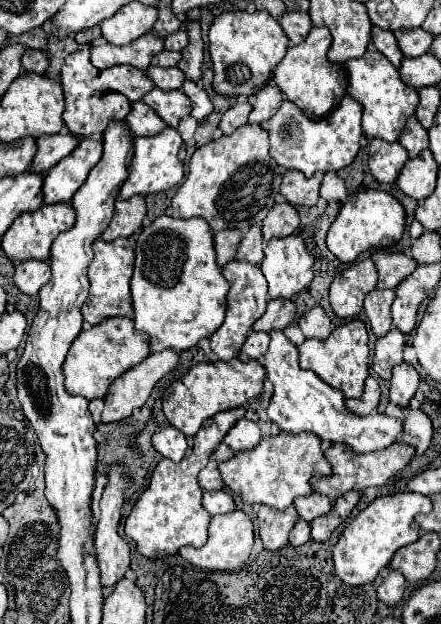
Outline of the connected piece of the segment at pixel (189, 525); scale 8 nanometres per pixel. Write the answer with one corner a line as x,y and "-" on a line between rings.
218,412
210,420
202,424
198,434
194,436
194,452
192,456
182,458
182,462
172,462
162,458
152,472
148,488
136,500
124,534
136,542
136,550
146,558
166,558
176,554
182,546
204,546
206,530
210,522
210,514
202,506
202,488
196,480
200,468
206,464
204,460
212,456
216,446
226,436
226,412

